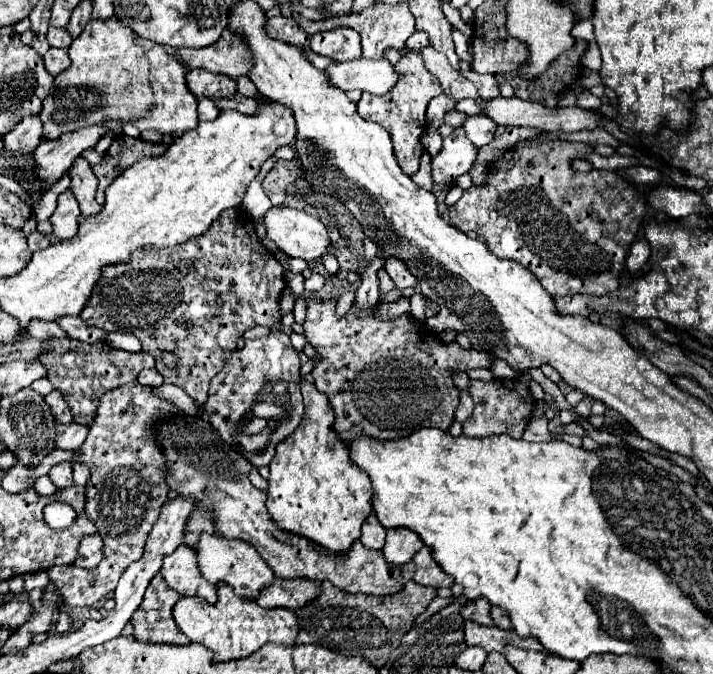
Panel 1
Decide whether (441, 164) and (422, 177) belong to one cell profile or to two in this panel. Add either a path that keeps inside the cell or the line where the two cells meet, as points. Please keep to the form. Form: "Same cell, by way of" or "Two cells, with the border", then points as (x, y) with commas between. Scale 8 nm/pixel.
Two cells, with the border (432, 157), (432, 163), (430, 163), (430, 167), (432, 167), (432, 179), (434, 180), (435, 187)

